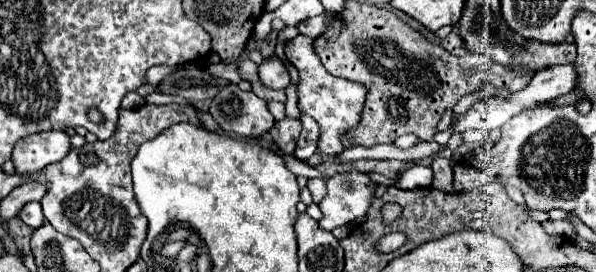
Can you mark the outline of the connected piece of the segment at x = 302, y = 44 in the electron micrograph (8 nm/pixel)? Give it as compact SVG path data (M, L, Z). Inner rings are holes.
M298 35L284 47L286 59L298 69L300 73L300 85L298 85L298 107L302 113L312 115L320 125L320 141L318 149L322 153L342 153L346 147L342 145L342 137L360 123L362 107L366 99L366 87L362 83L346 81L340 77L330 75L324 65L320 63L316 51L314 51L314 39L306 35Z

